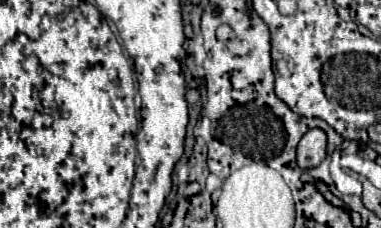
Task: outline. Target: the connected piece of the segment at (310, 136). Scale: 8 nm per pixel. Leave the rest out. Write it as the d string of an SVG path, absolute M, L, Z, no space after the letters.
M323 129L307 131L297 145L297 165L301 169L317 167L325 159L325 149L327 149L325 131Z

